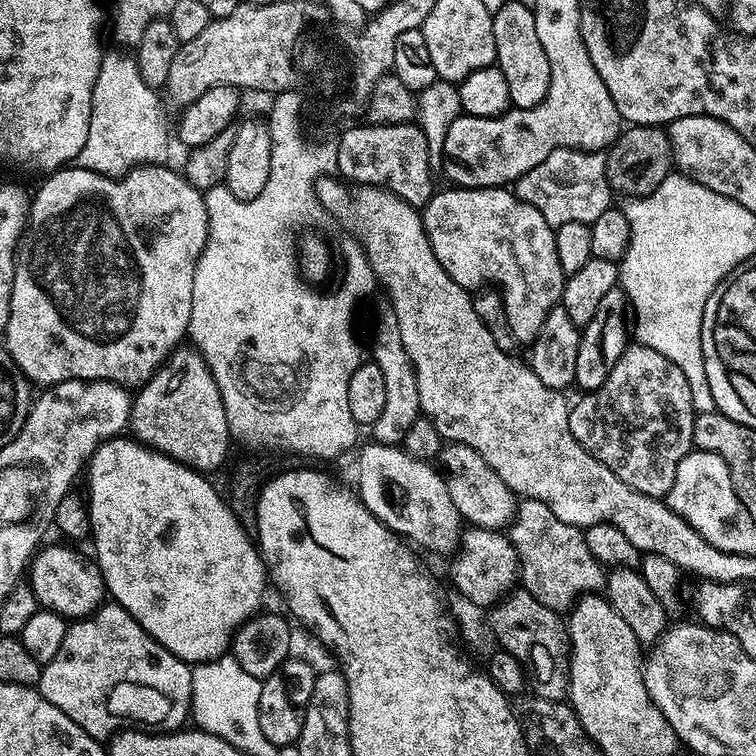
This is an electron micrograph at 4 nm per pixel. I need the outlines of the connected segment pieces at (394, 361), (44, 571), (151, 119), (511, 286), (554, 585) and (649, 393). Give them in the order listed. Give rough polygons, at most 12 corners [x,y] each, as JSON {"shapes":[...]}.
{"shapes":[[[395,317],[372,336],[385,387],[373,441],[403,443],[420,417],[417,378]],[[41,547],[30,583],[41,609],[75,622],[106,600],[100,568]],[[131,51],[101,55],[75,167],[120,178],[168,152]],[[507,187],[433,191],[442,270],[495,286],[517,345],[561,303],[556,230]],[[521,499],[510,525],[523,591],[564,614],[605,591],[583,531]],[[632,342],[568,410],[576,441],[667,497],[698,415],[670,358]]]}

